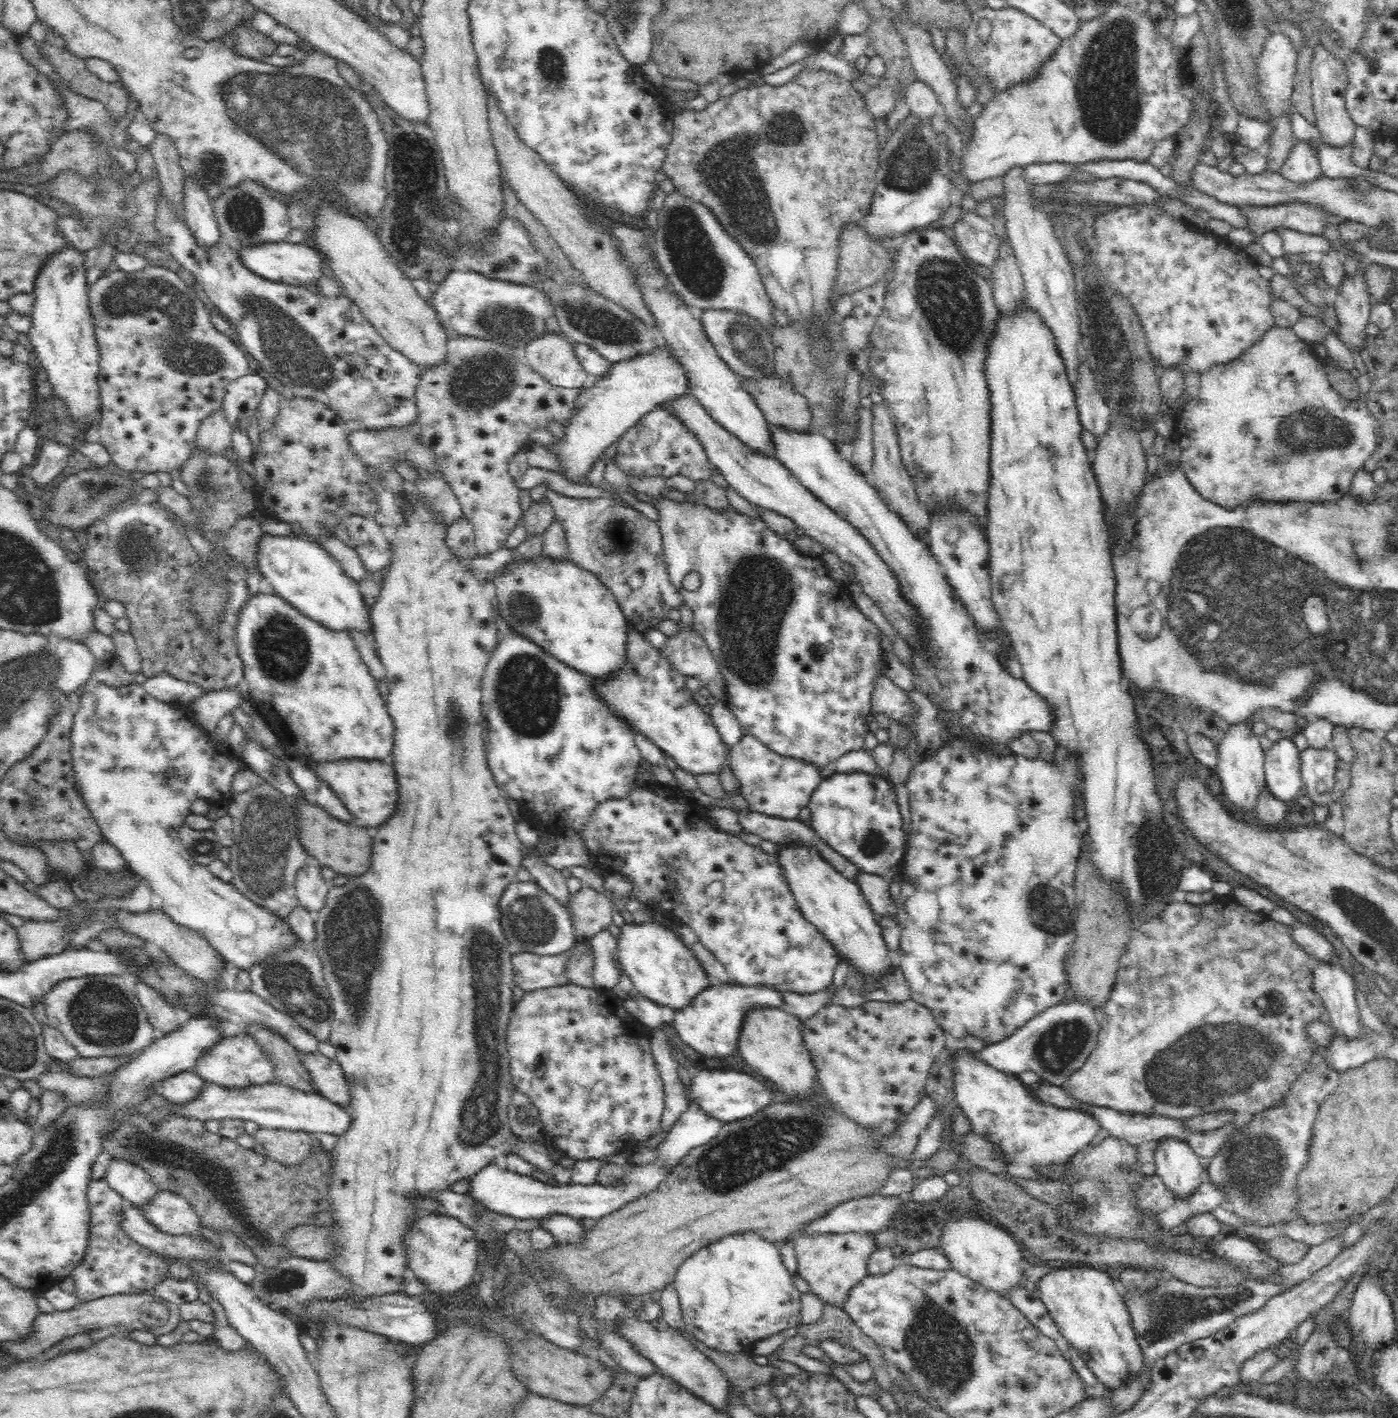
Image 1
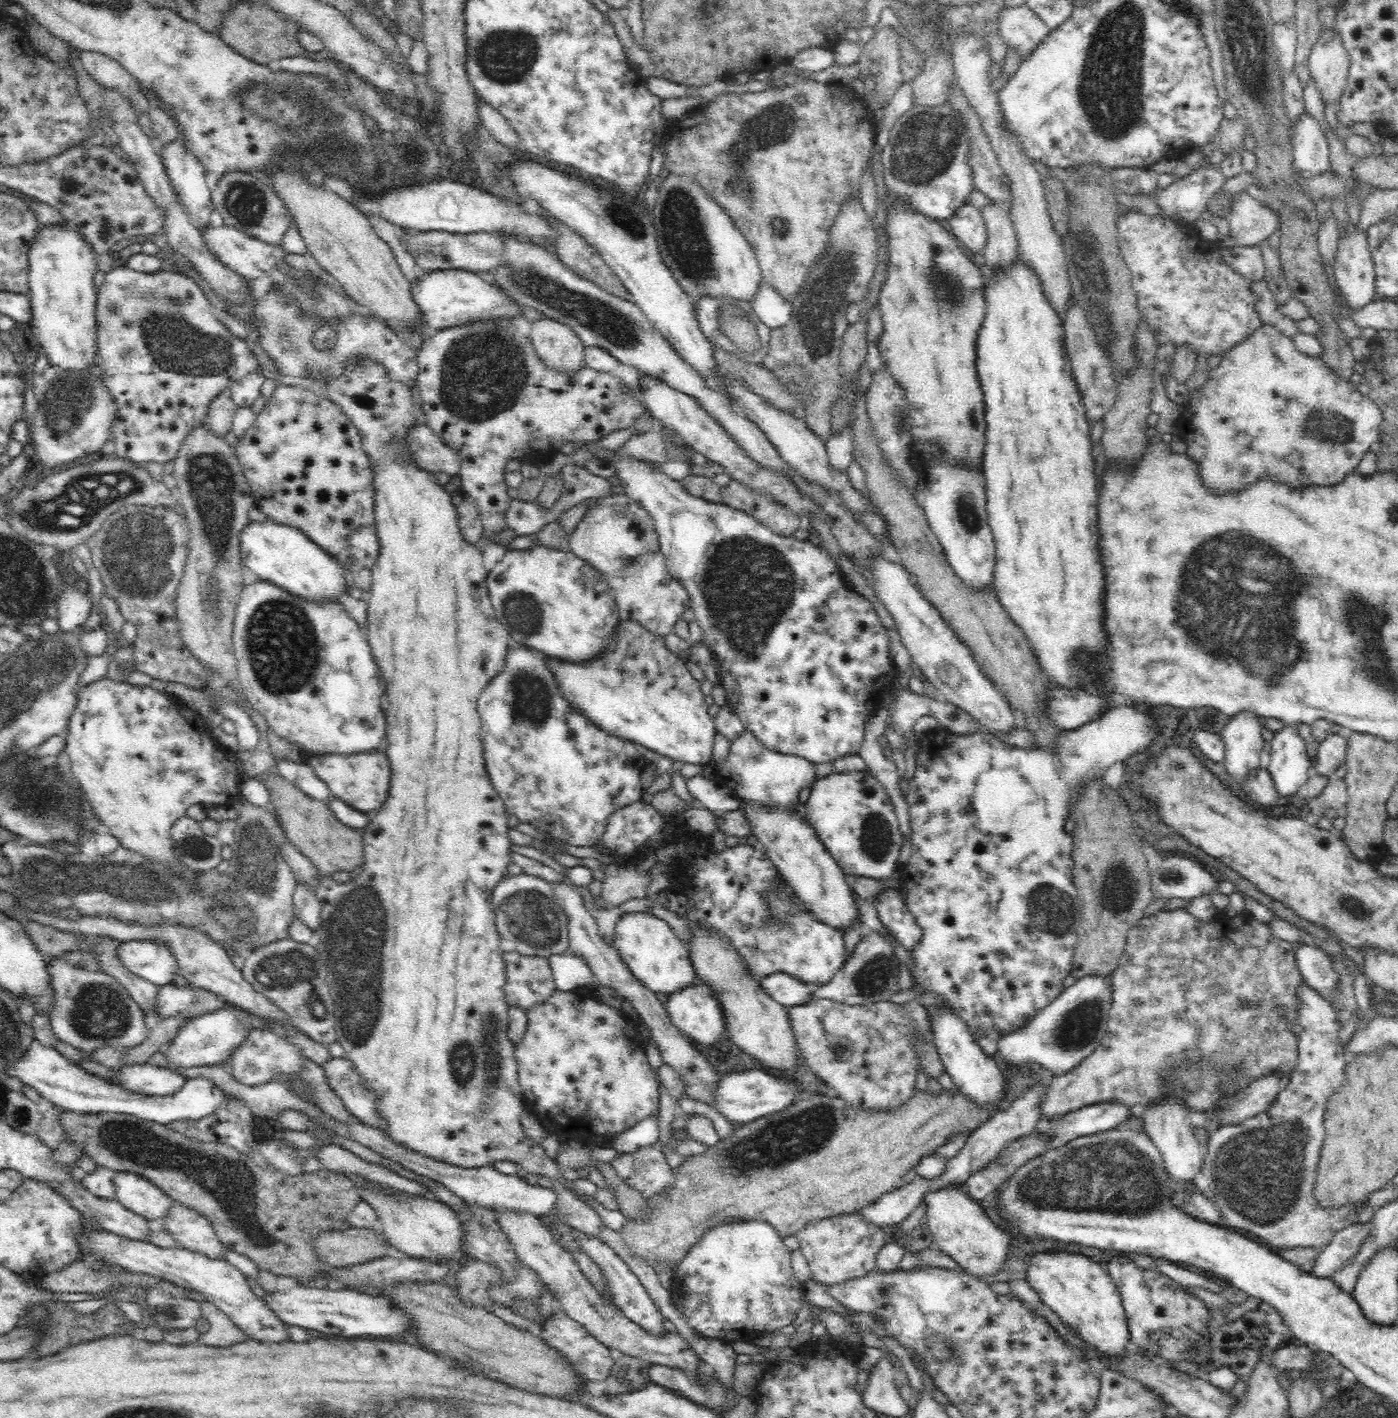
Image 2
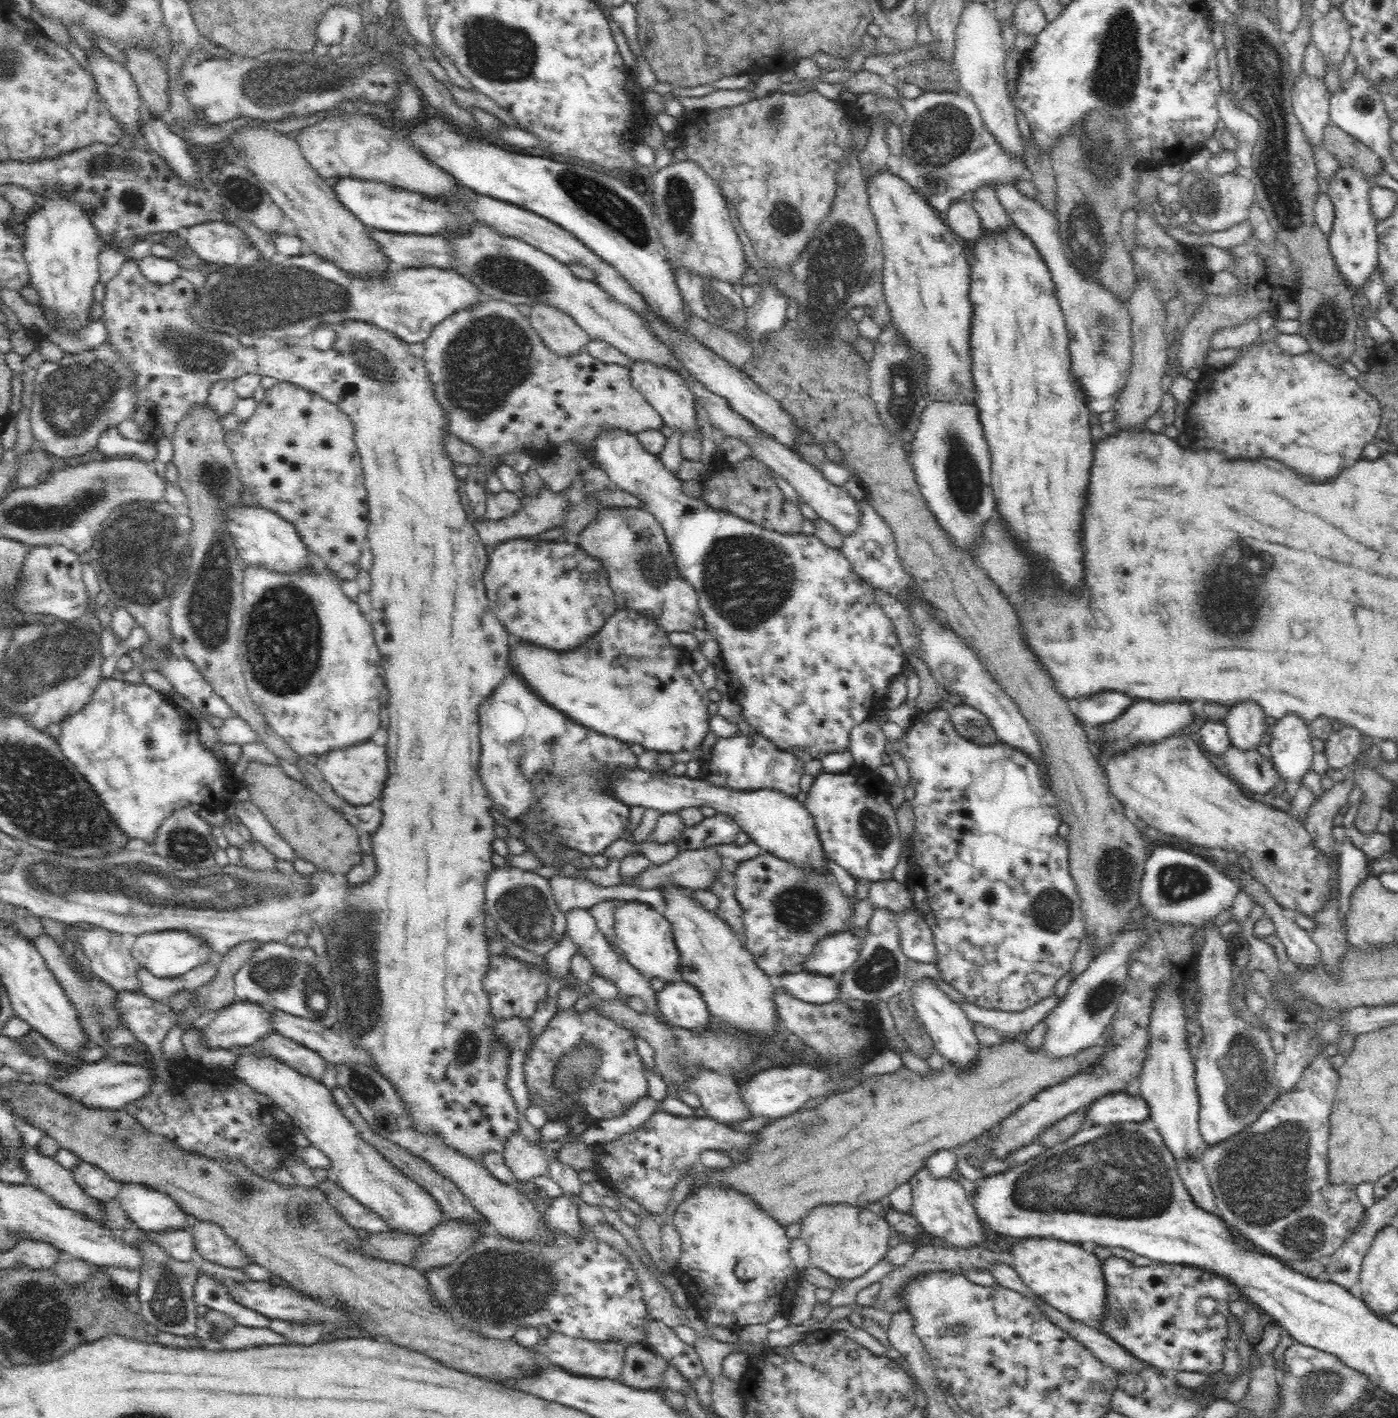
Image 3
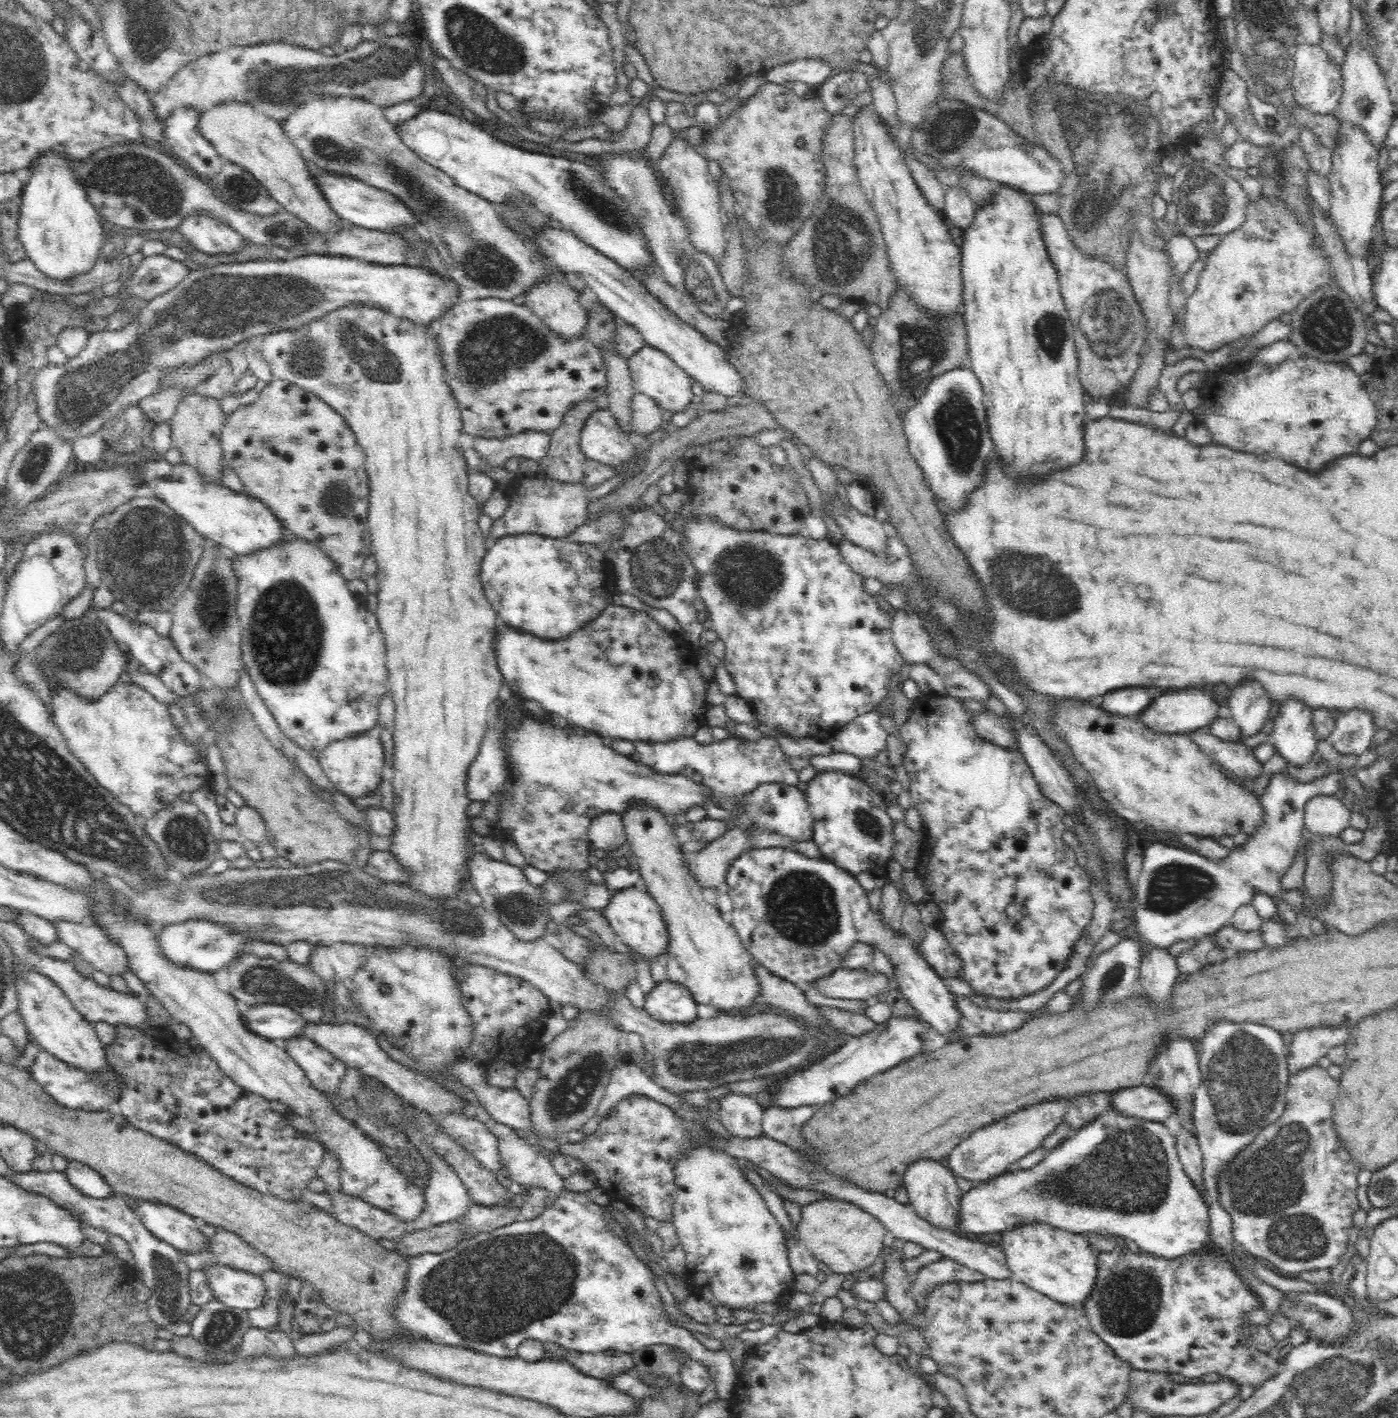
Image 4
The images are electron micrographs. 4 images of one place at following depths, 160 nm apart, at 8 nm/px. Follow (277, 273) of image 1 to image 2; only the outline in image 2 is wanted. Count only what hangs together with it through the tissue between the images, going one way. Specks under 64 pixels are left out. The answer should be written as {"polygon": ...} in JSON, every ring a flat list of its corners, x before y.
{"polygon":[[198,226,200,235,202,235,203,246,210,252,213,258,216,258,220,265,224,265,226,269,232,270,236,275,252,280,263,275,268,275,269,271,279,262,283,261,284,253,279,246,271,246,266,242,262,242,259,238,242,232,234,228,234,226]]}

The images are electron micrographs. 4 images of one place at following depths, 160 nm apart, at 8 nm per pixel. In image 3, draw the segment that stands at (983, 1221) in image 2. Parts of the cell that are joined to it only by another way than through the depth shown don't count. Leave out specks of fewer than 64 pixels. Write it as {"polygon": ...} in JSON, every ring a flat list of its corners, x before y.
{"polygon":[[924,1166,910,1178,909,1183,914,1200,911,1211,923,1226,923,1230,958,1247,984,1245,984,1230,975,1217,969,1195,956,1180,955,1175,934,1176,934,1172,930,1171,928,1166]]}

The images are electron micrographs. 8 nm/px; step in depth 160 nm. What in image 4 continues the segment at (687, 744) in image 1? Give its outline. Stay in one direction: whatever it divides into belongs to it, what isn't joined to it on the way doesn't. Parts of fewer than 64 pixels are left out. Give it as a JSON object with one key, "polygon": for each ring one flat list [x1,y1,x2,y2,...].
{"polygon":[[610,601,603,604,603,610,601,613,587,622,582,628,577,628,574,632,570,632,564,638,541,638,540,636,528,632,526,630,510,627,504,625,502,630,495,630,491,635,491,652,495,656,495,664,499,673,502,676,504,684,508,685,508,688,514,695,520,696,520,698,526,700,535,700,542,705,543,709,546,709,550,714,554,714,556,718,564,718,568,724,572,726,582,726,582,728,588,728,588,730,594,730,598,732,600,736,612,736,614,739,645,739,648,741,665,742,671,739,678,739,681,737,695,736,695,732,700,729,700,724,704,720,705,709,708,708,707,692,709,684,701,679,701,673,696,668,694,662,688,662,686,656,680,652,680,642,674,638,672,632,667,631,664,627,660,626,648,611,634,610,625,606,618,606]]}

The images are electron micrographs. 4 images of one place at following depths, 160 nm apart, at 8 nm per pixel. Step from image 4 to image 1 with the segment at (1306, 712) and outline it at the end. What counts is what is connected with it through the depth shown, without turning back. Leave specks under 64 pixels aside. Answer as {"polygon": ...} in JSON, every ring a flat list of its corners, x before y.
{"polygon":[[1280,738,1265,751,1267,787,1284,802,1295,798,1304,787,1301,773,1303,756,1293,739]]}

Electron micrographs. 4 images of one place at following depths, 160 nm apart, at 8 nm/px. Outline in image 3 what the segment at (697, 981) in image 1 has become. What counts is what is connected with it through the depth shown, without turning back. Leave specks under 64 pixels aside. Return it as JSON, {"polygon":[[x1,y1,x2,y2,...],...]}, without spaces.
{"polygon":[[637,899,618,901,614,908,614,940,615,947,625,952,626,960,649,978,659,977,666,982,678,964,678,950,676,949,671,924,662,912,658,912,648,902]]}

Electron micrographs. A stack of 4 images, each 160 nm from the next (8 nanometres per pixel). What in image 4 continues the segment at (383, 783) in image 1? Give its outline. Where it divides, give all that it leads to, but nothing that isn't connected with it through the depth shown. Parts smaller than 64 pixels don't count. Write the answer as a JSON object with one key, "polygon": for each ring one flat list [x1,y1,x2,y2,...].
{"polygon":[[364,732,328,744,319,751,317,759,326,776,338,790,346,792,350,797,360,797,376,790,387,772,384,752,381,738,374,738,368,732]]}

